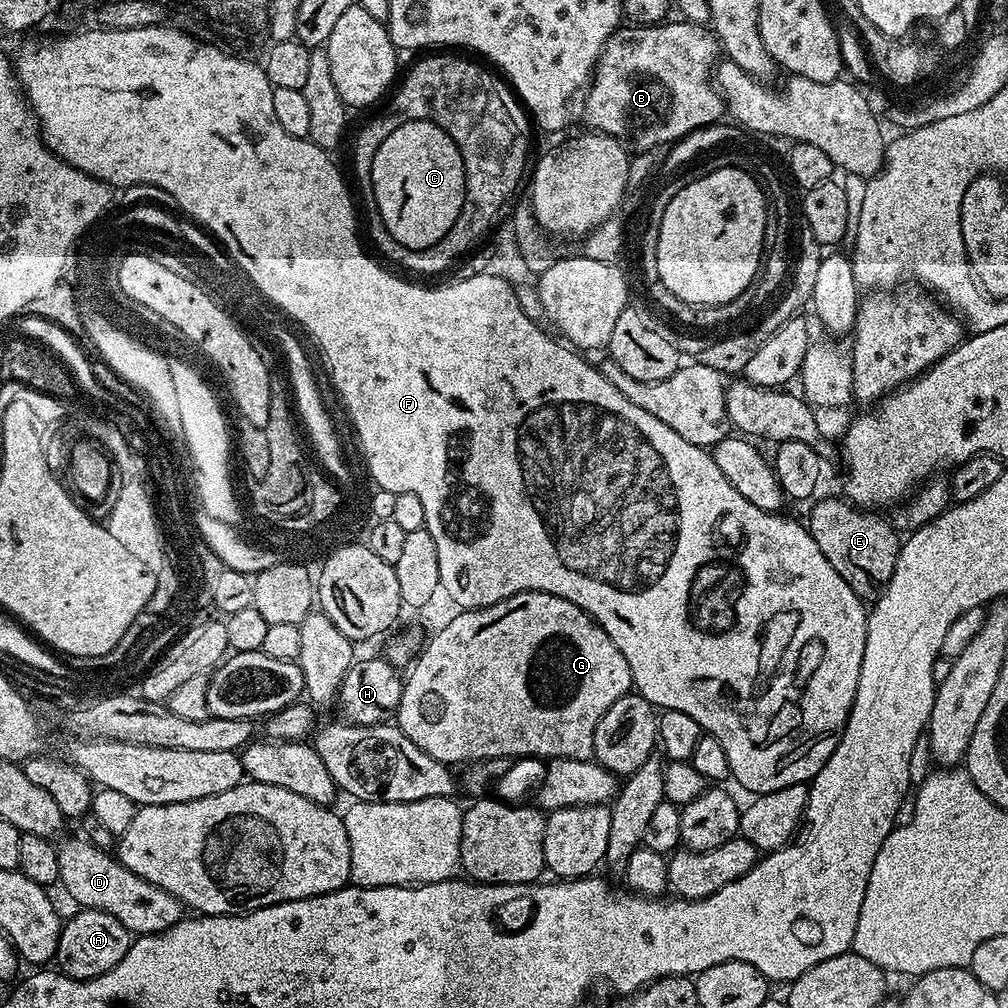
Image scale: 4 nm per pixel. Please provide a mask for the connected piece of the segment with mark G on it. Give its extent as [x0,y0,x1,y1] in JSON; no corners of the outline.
[394,592,633,766]

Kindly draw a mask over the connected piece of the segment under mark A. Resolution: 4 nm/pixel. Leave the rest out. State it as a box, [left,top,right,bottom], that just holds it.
[55,908,133,980]

